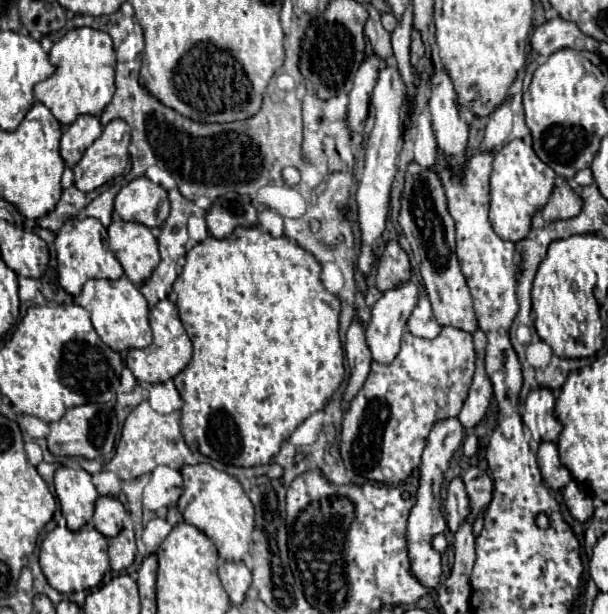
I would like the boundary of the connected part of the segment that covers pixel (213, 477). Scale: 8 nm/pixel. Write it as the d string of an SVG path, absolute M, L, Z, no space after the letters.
M208 463L184 465L180 473L184 477L184 491L180 495L178 509L184 515L184 521L206 533L224 561L244 561L244 555L250 551L252 545L254 507L240 483L232 475L218 471Z

